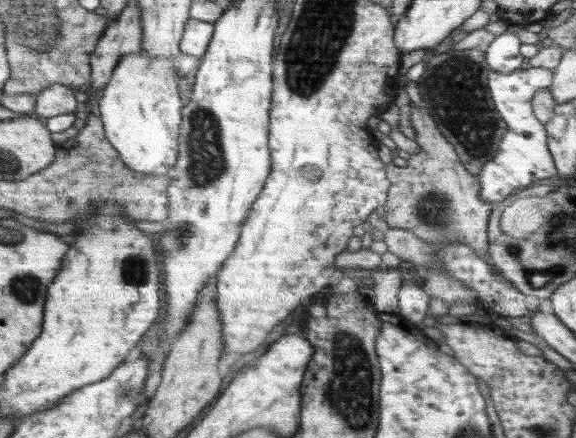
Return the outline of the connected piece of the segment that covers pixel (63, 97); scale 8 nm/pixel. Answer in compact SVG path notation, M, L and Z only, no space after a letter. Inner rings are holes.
M61 83L46 87L35 97L34 115L39 117L51 118L63 113L71 114L77 107L73 90Z

